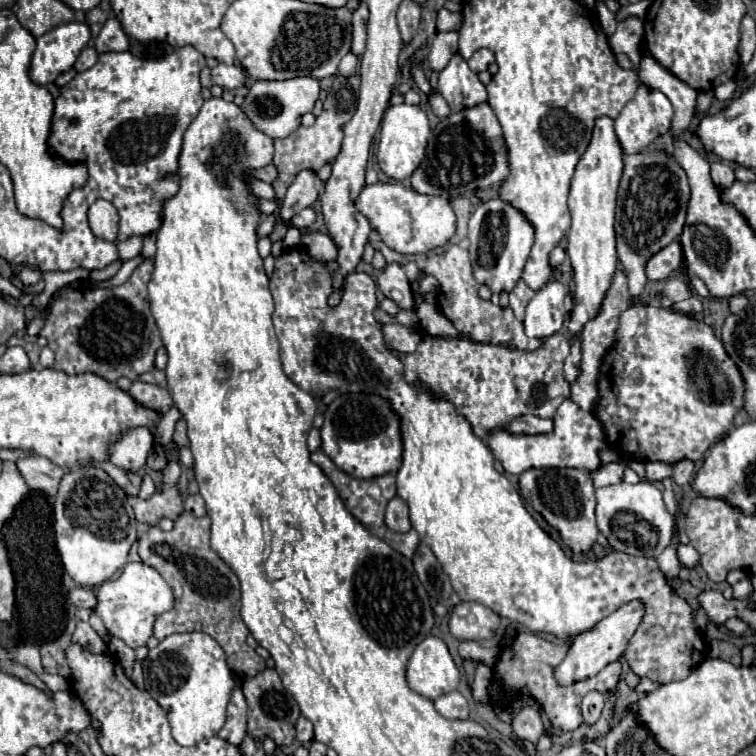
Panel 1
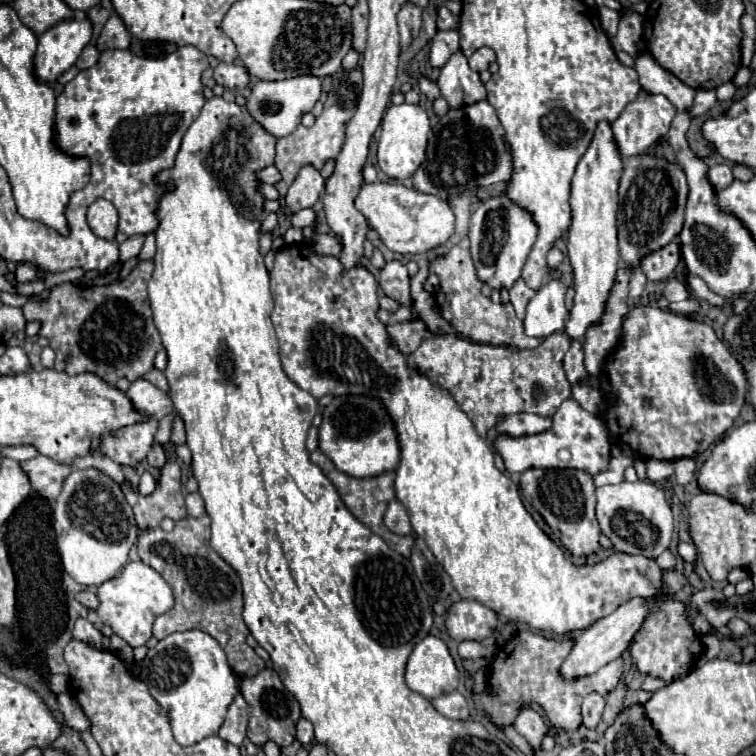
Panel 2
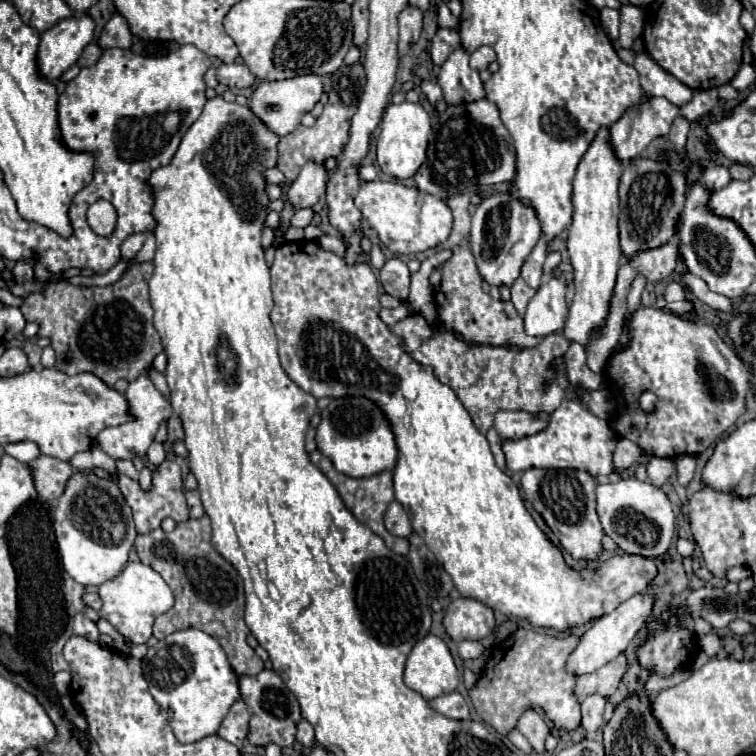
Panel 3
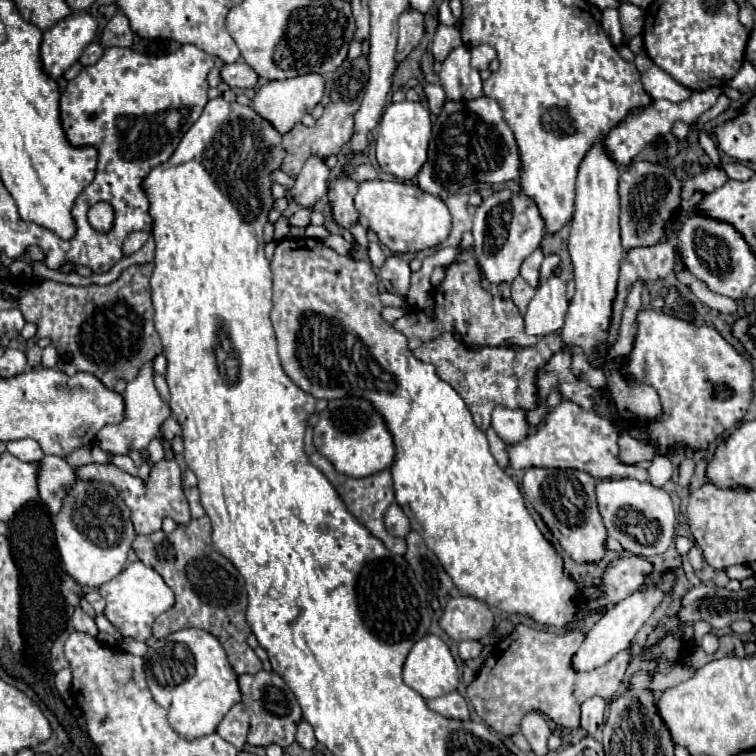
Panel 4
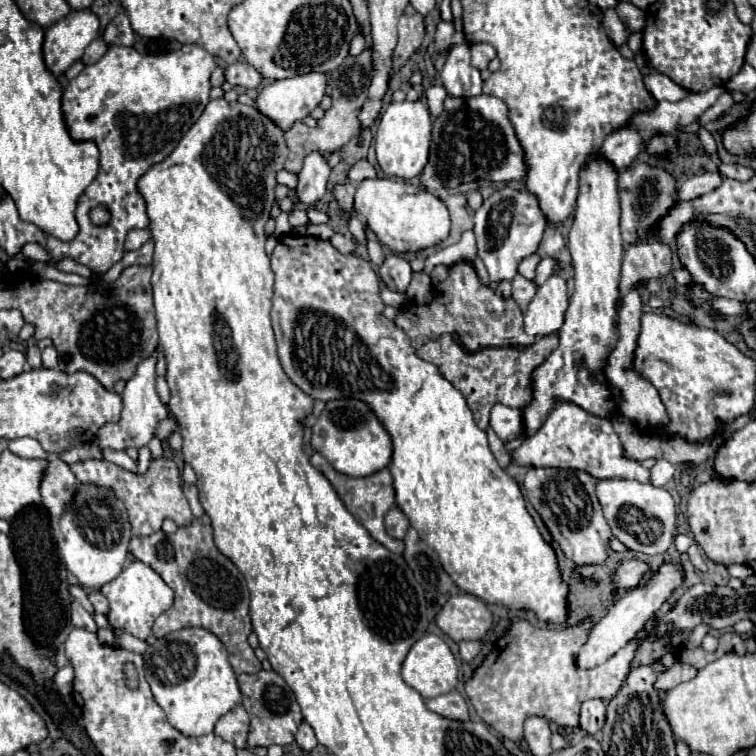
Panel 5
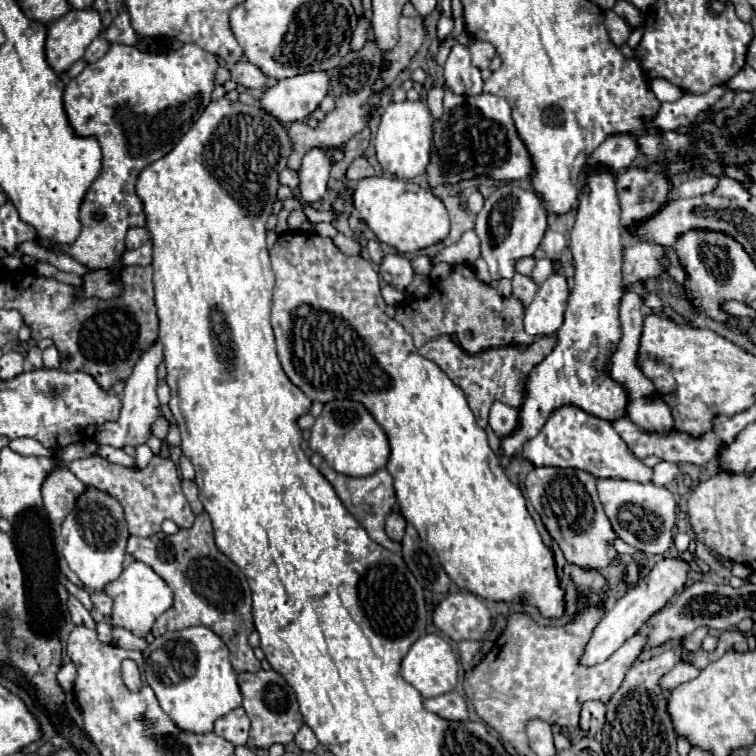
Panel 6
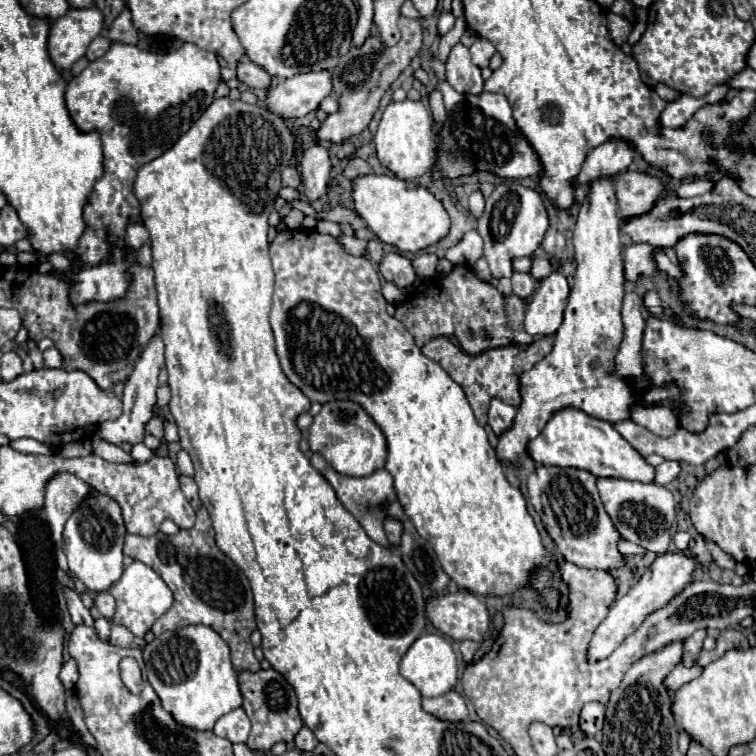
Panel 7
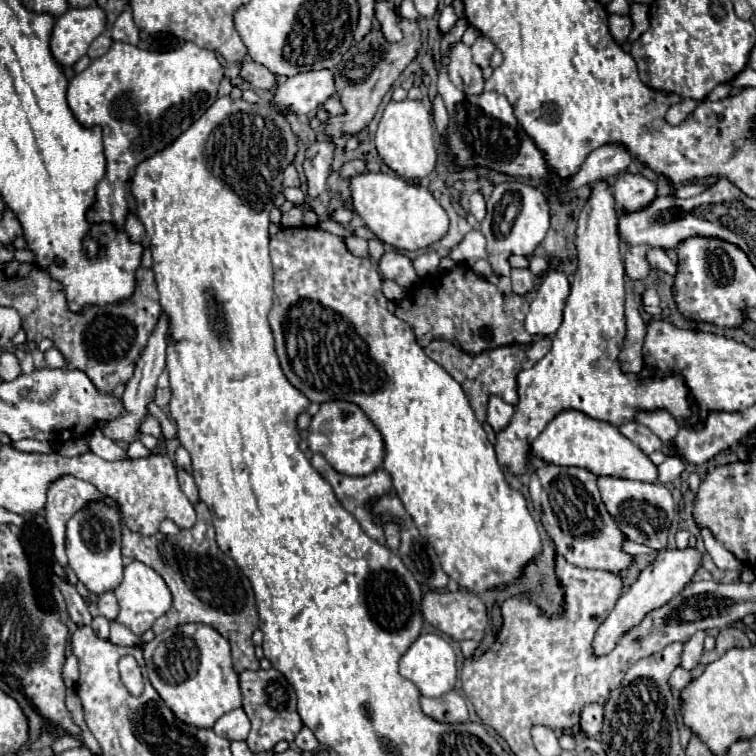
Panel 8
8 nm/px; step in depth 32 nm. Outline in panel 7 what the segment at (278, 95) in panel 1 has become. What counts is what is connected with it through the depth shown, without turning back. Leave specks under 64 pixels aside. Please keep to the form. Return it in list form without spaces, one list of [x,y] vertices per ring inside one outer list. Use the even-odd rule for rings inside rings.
[[[326,70],[296,74],[268,88],[266,108],[284,120],[302,118],[318,110],[320,102],[332,92],[332,76]]]

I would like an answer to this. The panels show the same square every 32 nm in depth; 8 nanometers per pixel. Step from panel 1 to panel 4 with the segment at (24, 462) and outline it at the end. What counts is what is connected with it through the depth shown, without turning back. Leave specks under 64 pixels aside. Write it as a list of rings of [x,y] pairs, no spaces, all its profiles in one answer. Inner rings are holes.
[[[44,456],[42,460],[38,460],[36,482],[40,498],[48,504],[52,514],[56,514],[68,488],[74,482],[74,470],[66,460],[58,456]]]

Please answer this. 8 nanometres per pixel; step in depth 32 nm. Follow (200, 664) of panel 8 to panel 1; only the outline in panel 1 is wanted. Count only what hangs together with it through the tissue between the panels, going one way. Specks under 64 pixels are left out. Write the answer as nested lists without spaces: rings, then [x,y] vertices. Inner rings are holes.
[[[202,632],[172,634],[148,652],[142,668],[146,690],[168,710],[172,736],[180,746],[194,746],[220,732],[226,722],[226,706],[236,680],[226,666],[224,650],[214,638]]]

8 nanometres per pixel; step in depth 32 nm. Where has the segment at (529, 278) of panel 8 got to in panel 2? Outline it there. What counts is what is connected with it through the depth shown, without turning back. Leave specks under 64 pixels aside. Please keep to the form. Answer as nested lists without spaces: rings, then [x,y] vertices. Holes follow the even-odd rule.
[[[520,278],[514,286],[512,286],[512,290],[510,290],[510,304],[514,306],[514,310],[516,310],[516,316],[522,320],[524,318],[524,310],[526,310],[526,304],[530,302],[530,298],[534,296],[536,292],[532,290],[532,288],[528,288],[526,286],[526,282]]]

